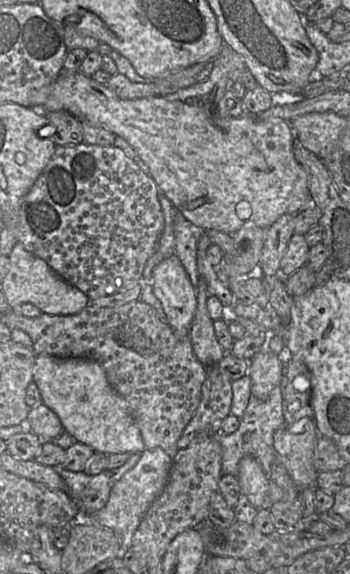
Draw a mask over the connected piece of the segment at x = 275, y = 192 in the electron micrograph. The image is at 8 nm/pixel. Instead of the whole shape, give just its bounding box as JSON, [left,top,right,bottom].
[40,59,312,234]

